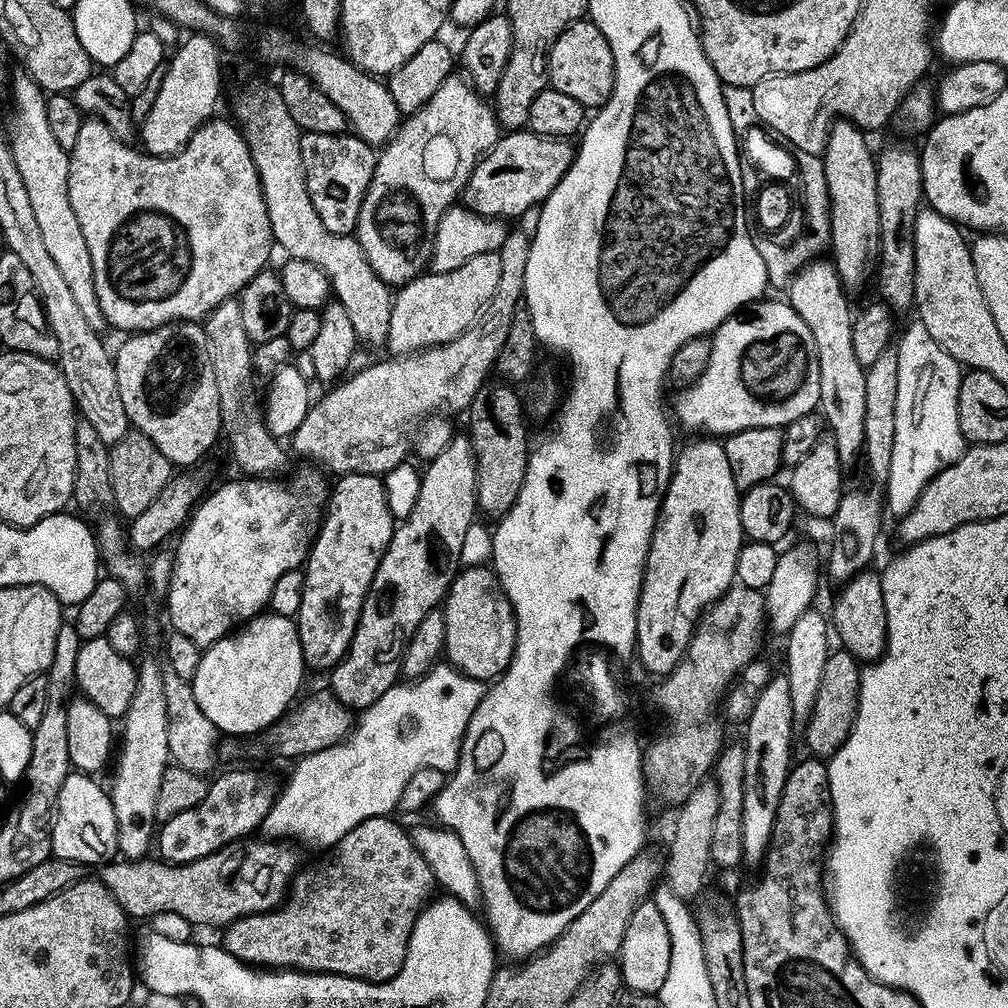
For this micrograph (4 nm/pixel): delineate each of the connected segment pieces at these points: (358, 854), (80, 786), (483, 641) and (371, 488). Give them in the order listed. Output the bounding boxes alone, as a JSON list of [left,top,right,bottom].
[[223,815,434,984],[52,772,118,866],[442,567,516,681],[294,473,394,670]]

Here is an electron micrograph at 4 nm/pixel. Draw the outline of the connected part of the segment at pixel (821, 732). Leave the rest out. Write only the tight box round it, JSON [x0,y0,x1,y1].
[804,648,861,758]

